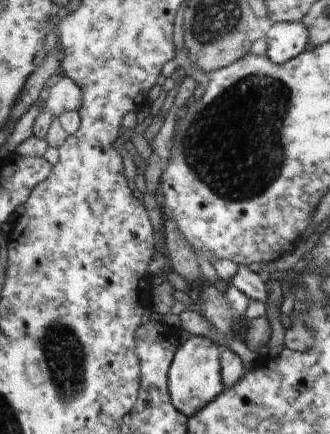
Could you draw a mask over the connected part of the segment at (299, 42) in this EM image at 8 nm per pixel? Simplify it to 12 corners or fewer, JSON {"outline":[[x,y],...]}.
{"outline":[[301,21],[275,23],[264,38],[267,57],[283,65],[307,47]]}

